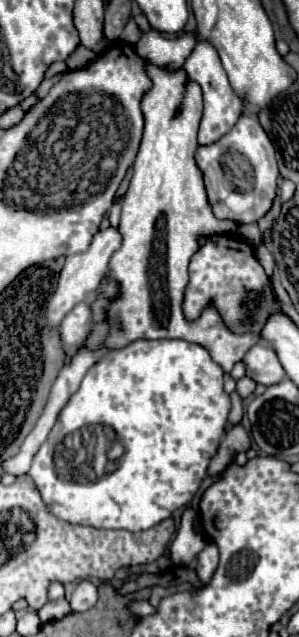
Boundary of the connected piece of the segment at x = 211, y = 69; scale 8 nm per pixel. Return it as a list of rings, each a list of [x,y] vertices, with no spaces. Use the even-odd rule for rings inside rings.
[[[201,41],[197,43],[197,47],[193,49],[193,53],[189,55],[189,59],[185,61],[185,71],[187,75],[197,81],[203,89],[203,119],[199,125],[199,145],[209,145],[215,143],[221,135],[225,135],[239,119],[239,115],[245,111],[245,107],[241,107],[241,99],[237,99],[237,95],[233,95],[233,89],[229,87],[229,81],[225,79],[225,69],[221,67],[221,59],[217,59],[217,51],[213,51],[213,47],[209,47],[209,43]]]

